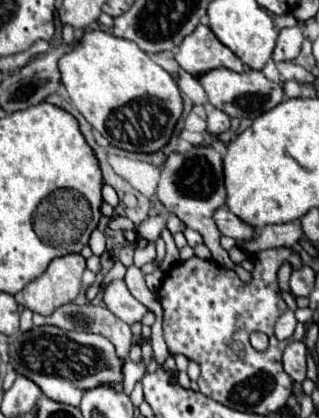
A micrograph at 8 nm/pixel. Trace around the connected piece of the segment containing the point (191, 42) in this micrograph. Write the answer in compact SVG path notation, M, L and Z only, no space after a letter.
M199 23L199 27L195 27L187 39L183 39L175 59L193 77L217 67L227 67L237 73L245 71L241 59L227 49L205 23Z

